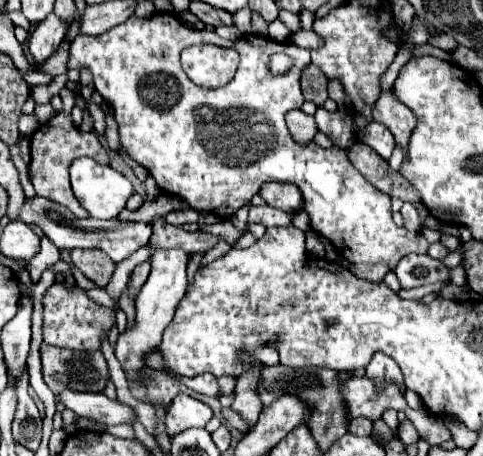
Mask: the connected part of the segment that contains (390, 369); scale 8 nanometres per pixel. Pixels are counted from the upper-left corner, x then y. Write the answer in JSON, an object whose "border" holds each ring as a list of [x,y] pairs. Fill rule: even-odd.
{"border":[[[375,354],[373,360],[367,366],[367,376],[371,376],[375,380],[375,386],[383,386],[383,384],[399,384],[399,390],[403,392],[403,374],[401,368],[397,366],[397,362],[385,354]]]}

